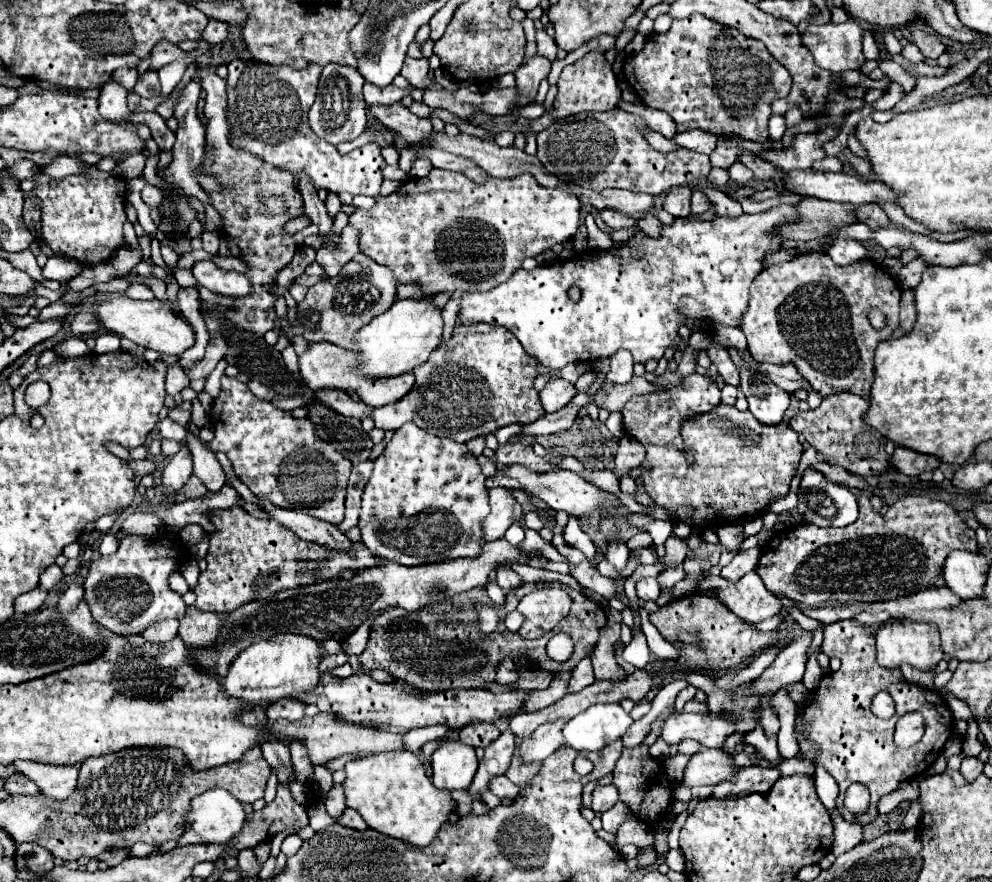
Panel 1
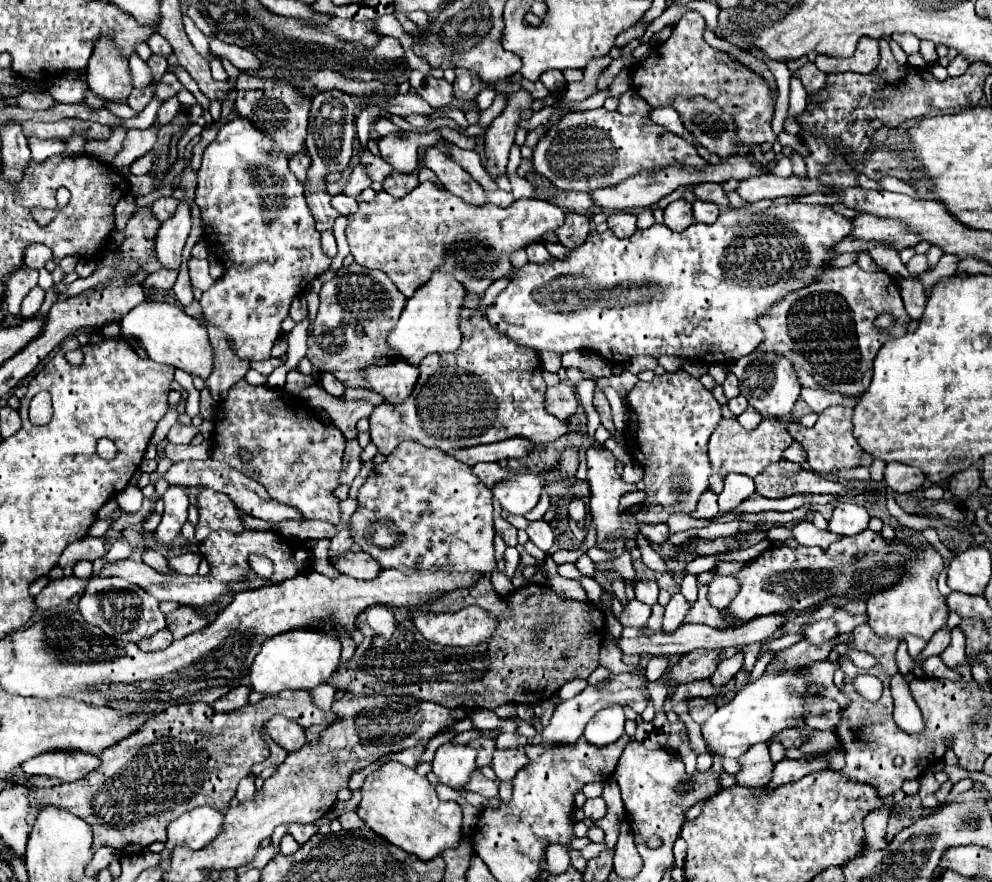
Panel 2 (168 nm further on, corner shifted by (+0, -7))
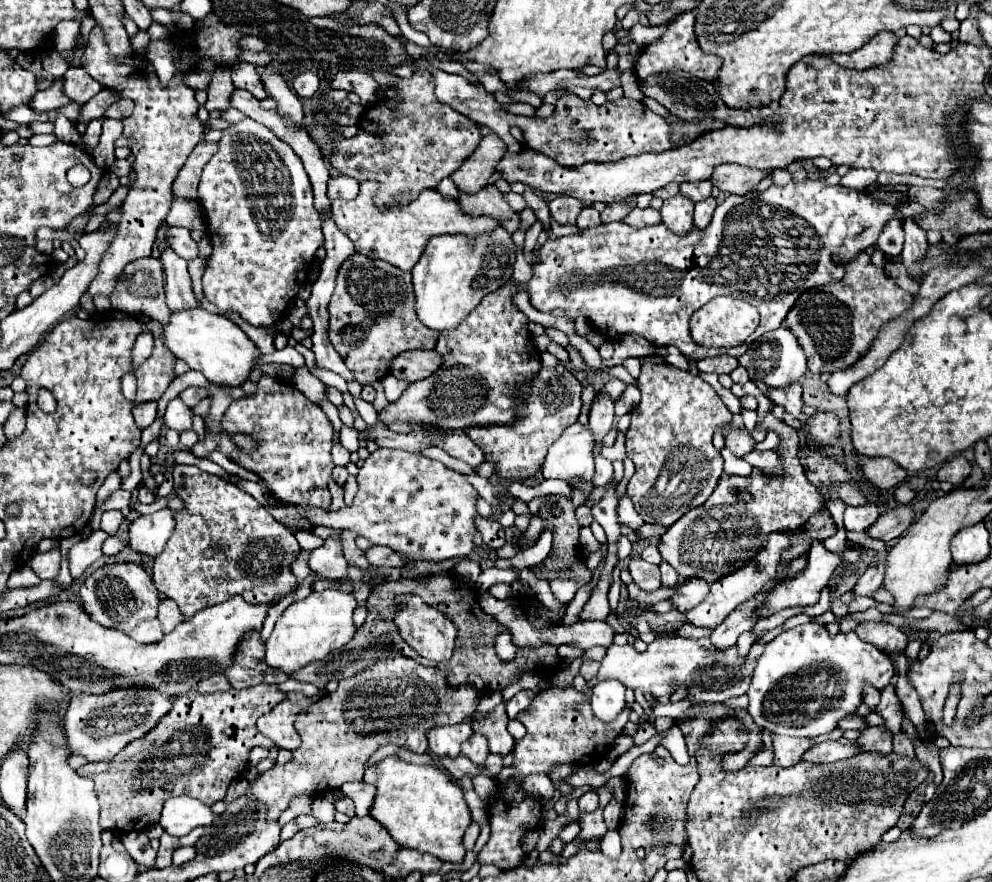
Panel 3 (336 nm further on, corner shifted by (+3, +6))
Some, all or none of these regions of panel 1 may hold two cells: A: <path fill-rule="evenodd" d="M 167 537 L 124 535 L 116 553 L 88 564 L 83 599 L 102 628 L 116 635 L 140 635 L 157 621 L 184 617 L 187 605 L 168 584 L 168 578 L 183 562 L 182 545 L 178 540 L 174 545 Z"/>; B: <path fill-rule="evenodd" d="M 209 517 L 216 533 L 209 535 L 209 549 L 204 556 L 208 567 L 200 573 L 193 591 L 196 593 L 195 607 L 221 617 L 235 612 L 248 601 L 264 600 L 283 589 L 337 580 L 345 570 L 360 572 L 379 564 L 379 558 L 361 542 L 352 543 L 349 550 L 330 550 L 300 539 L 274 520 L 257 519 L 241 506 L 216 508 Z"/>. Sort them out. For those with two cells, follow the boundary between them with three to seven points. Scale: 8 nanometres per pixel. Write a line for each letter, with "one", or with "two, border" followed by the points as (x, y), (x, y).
A: one
B: one

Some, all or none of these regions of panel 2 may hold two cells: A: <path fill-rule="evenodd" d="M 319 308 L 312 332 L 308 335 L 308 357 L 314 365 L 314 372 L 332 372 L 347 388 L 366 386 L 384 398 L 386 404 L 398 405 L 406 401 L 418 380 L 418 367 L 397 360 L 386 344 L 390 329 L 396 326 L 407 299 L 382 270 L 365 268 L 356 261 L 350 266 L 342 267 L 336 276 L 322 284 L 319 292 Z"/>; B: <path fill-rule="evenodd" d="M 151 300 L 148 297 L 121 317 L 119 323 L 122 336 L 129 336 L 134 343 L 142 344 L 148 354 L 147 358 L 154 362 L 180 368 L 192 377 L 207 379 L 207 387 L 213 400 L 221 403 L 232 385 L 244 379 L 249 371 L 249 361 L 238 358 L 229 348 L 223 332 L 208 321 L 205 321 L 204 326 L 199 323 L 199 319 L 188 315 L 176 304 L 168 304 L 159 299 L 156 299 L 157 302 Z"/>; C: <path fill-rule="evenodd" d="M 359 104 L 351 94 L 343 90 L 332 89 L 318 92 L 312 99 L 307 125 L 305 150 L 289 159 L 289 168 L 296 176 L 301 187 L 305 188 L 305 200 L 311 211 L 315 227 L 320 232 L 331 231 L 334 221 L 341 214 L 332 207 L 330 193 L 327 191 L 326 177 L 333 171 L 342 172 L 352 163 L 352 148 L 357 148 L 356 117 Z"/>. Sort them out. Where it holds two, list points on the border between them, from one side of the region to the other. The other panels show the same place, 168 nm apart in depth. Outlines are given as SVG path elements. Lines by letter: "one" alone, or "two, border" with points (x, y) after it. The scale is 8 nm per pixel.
A: two, border (396, 360), (394, 359), (384, 364), (368, 364), (362, 368), (357, 373), (366, 385)
B: two, border (206, 326), (206, 333), (213, 355), (212, 369), (207, 379)
C: two, border (306, 148), (306, 153), (310, 159), (306, 172), (306, 189)

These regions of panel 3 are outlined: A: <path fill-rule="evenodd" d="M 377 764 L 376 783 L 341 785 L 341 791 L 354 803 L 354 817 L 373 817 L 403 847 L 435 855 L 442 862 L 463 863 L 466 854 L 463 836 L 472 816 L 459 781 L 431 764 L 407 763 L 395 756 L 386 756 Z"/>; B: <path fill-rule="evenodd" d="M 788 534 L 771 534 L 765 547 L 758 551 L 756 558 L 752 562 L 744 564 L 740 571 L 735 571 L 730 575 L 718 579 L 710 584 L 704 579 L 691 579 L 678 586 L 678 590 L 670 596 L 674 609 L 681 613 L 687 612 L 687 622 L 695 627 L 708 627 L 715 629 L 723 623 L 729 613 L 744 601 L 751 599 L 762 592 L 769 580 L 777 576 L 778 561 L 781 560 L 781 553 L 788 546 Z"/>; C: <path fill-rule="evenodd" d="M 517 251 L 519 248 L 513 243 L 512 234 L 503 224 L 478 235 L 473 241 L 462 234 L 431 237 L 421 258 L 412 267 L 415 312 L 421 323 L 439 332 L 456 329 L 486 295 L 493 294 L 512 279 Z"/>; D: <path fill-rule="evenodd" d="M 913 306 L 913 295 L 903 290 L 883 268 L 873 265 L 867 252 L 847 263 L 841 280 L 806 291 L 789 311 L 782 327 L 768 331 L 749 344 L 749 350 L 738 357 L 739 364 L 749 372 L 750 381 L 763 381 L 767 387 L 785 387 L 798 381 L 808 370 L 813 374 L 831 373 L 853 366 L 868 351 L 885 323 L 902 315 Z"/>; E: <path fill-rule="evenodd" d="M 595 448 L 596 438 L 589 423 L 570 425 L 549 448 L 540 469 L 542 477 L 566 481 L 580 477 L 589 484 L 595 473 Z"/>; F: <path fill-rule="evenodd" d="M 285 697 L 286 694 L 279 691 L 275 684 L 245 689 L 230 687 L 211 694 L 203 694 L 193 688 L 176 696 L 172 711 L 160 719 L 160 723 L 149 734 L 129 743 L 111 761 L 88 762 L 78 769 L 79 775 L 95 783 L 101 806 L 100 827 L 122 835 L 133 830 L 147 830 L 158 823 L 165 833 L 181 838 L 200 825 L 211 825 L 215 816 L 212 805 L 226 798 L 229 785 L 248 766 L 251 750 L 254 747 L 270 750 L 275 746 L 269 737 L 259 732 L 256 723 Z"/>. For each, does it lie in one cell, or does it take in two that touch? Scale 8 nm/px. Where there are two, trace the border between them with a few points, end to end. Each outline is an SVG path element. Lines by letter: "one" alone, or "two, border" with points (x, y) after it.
A: two, border (376, 783), (375, 797), (369, 812), (370, 815)
B: two, border (710, 584), (704, 597), (689, 610), (685, 611)
C: one
D: two, border (783, 325), (789, 329), (802, 346), (807, 358), (808, 369)
E: one
F: two, border (211, 808), (197, 798), (186, 795), (173, 796), (163, 804), (158, 822)

